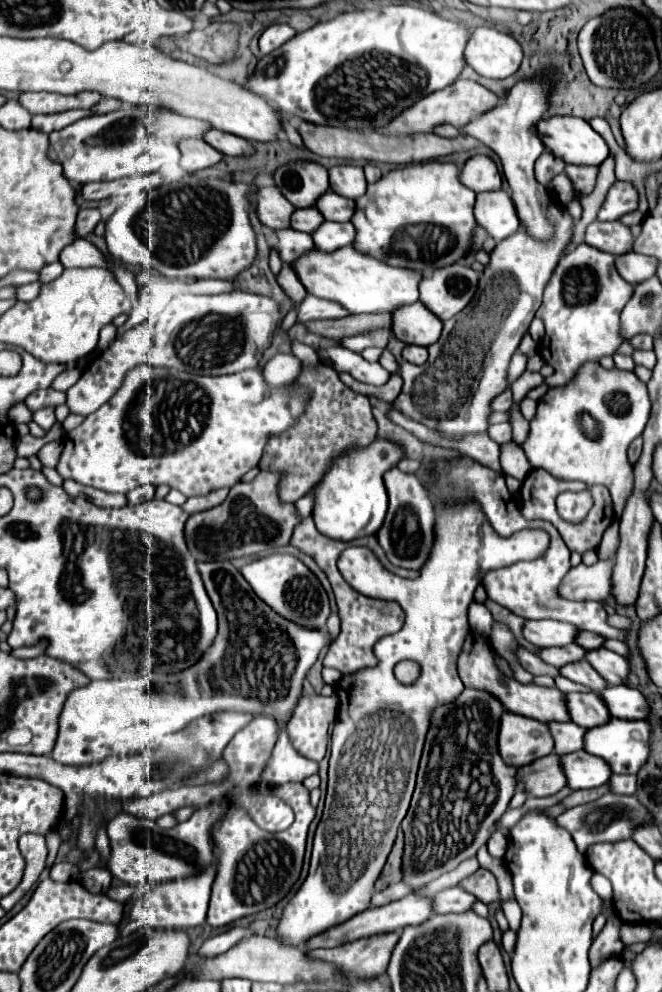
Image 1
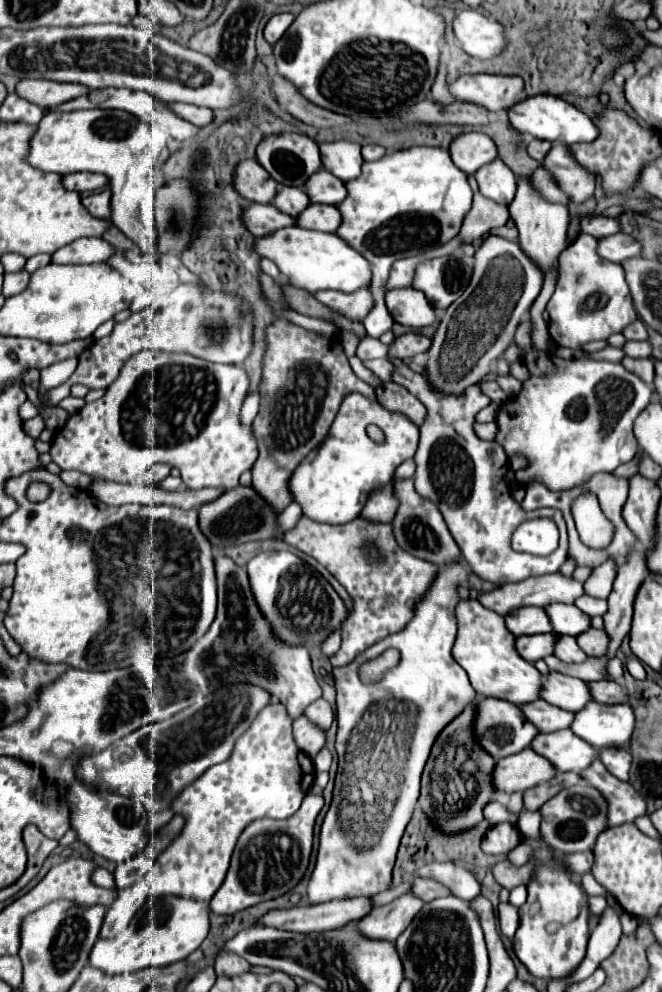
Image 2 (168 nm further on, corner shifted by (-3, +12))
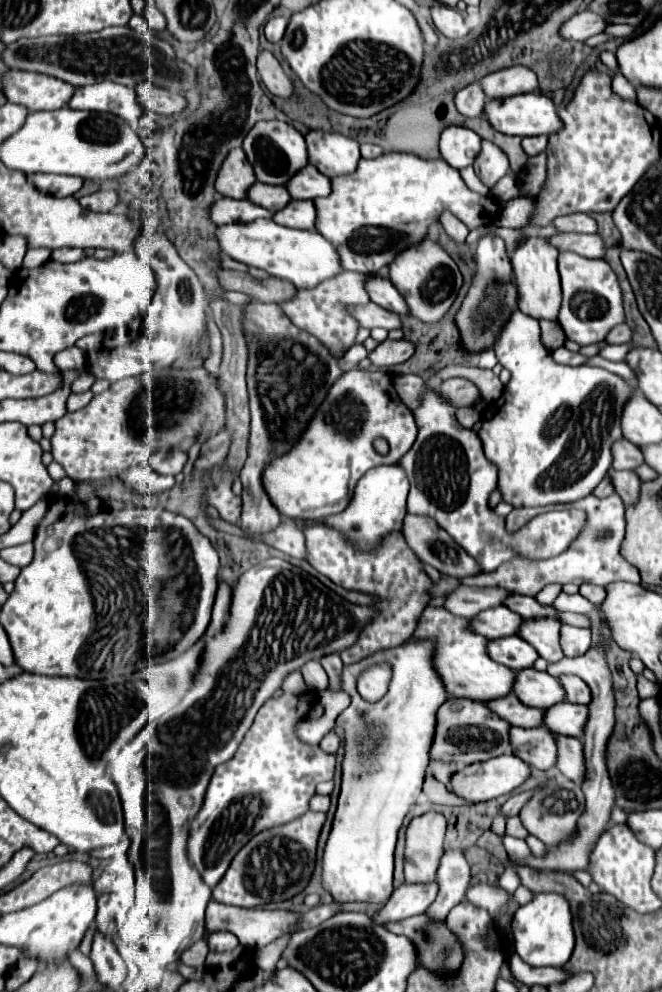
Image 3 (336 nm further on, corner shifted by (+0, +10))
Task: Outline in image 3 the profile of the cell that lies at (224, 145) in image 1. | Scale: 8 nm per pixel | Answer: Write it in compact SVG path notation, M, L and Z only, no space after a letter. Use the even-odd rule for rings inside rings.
M142 82L136 88L138 100L146 110L152 110L156 114L176 114L182 112L186 108L186 100L182 94L174 94L174 92L166 92L164 88L152 86L152 82Z

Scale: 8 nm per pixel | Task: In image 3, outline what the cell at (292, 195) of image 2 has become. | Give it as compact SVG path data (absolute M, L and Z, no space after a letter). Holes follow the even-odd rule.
M254 182L248 188L246 198L270 212L278 212L282 206L286 206L286 202L290 202L290 194L284 186L266 186L262 182Z

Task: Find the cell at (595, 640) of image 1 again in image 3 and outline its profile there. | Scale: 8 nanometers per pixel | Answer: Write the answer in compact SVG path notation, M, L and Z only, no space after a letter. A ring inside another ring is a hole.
M510 594L502 606L514 610L522 618L536 618L536 616L554 616L556 618L556 608L554 606L542 606L530 596L522 594Z

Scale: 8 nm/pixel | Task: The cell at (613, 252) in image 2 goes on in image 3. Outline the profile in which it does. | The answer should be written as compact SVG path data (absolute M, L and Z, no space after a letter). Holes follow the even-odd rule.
M554 234L550 238L546 238L546 242L554 248L558 248L558 252L576 252L580 256L586 258L602 258L604 256L604 244L602 238L598 234Z

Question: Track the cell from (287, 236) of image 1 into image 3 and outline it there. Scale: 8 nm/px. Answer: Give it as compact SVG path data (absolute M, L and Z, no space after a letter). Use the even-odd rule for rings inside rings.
M222 196L210 206L210 220L216 224L252 222L258 218L272 218L272 212L258 204L252 204L250 200L234 200Z

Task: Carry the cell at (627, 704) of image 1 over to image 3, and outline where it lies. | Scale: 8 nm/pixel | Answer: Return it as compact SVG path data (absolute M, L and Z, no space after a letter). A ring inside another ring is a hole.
M562 676L558 678L562 682L562 688L566 692L566 700L574 704L588 704L590 698L590 688L586 682L582 682L578 676Z

